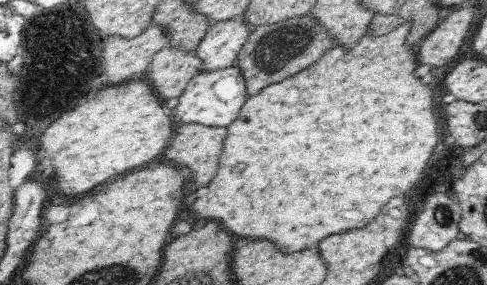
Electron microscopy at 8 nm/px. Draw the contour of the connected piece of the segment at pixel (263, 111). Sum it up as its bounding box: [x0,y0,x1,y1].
[194,19,441,249]

